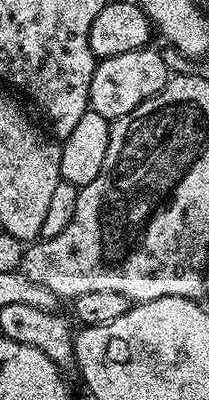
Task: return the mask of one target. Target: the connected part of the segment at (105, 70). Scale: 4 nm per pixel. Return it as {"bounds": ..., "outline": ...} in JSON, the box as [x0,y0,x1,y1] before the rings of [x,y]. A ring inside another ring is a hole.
{"bounds":[88,46,170,121],"outline":[[[151,46],[139,47],[130,53],[118,53],[118,57],[101,59],[94,69],[94,77],[90,81],[90,97],[88,105],[94,113],[102,113],[110,121],[126,117],[126,113],[134,113],[142,101],[154,97],[169,81],[170,63]]]}

